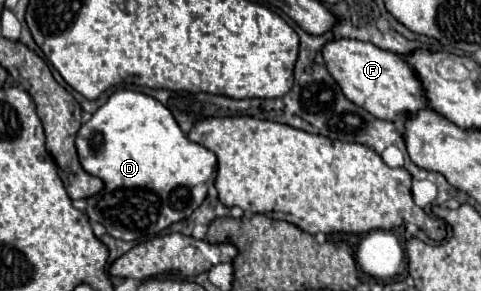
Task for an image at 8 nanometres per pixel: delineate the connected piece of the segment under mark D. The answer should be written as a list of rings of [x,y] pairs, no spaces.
[[[136,90],[114,92],[108,102],[82,124],[76,136],[76,148],[82,168],[104,182],[104,190],[86,200],[86,214],[92,222],[100,222],[110,236],[120,240],[150,240],[170,224],[190,218],[190,214],[204,202],[208,186],[214,184],[218,170],[216,156],[204,146],[190,142],[162,102]]]

